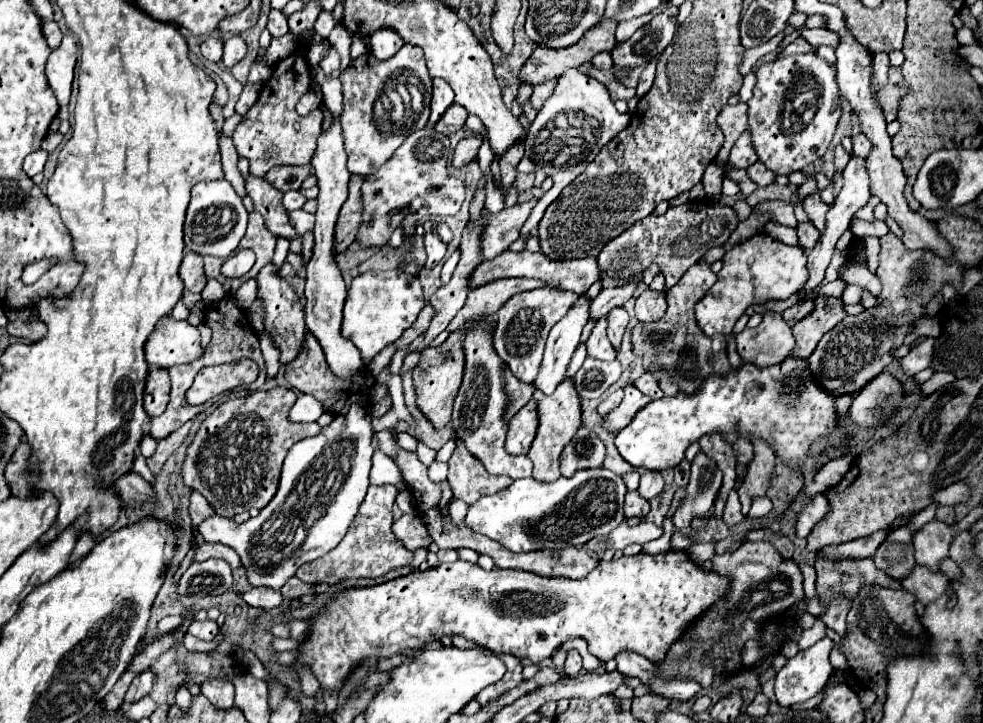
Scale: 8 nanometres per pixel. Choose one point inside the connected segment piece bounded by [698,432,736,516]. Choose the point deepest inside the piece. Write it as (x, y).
(714, 445)

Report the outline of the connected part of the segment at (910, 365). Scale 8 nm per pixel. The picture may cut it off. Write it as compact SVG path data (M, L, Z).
M926 338L922 344L918 344L916 348L912 348L910 354L900 360L900 366L902 366L904 374L906 376L914 376L920 370L928 368L932 352L934 352L934 338Z

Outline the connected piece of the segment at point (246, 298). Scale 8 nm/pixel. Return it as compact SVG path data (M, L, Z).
M254 280L244 282L244 284L236 290L236 304L242 306L242 310L248 310L250 304L254 302L254 298L256 298L256 284L254 284Z

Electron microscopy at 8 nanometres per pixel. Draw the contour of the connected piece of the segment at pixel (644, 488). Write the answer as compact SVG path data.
M646 472L646 474L642 474L638 492L646 500L652 500L652 498L660 496L664 492L664 478L662 478L662 474L660 472Z

